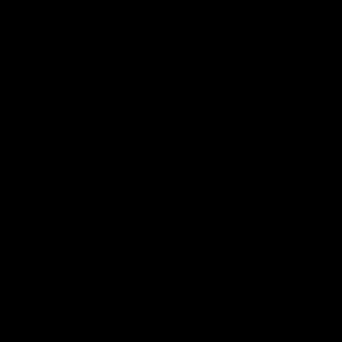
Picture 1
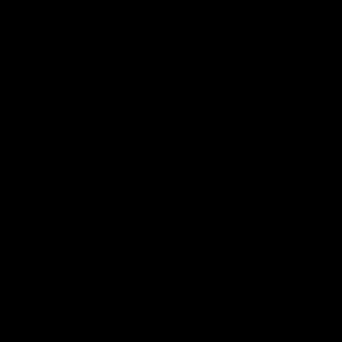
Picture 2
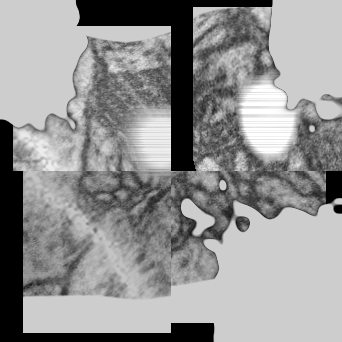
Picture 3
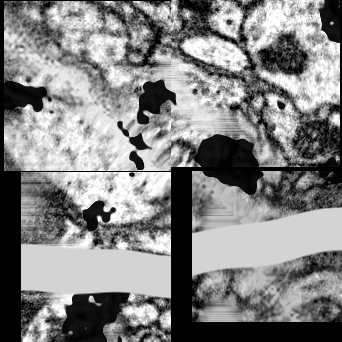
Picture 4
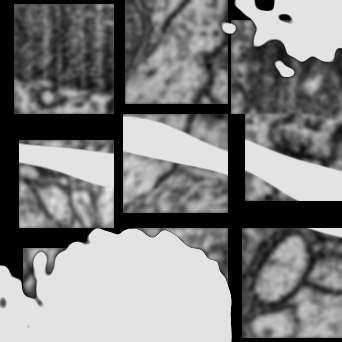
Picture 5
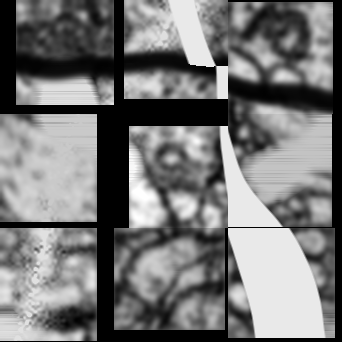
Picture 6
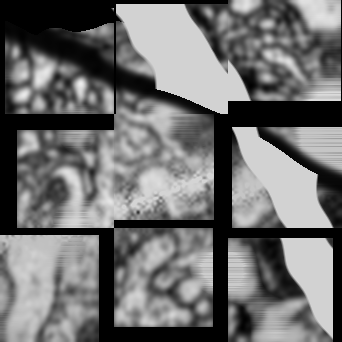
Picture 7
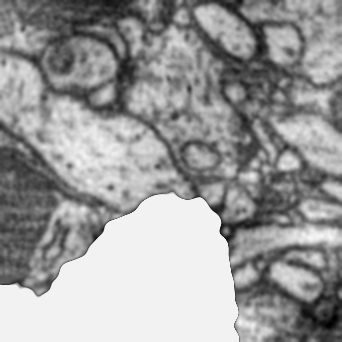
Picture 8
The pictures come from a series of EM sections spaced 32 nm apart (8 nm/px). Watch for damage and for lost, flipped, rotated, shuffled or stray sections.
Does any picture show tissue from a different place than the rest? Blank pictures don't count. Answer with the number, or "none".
7

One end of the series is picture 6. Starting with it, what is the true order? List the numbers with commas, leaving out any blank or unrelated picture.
6, 8, 5, 3, 4

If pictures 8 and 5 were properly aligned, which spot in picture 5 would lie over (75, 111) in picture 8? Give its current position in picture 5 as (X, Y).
(186, 81)

